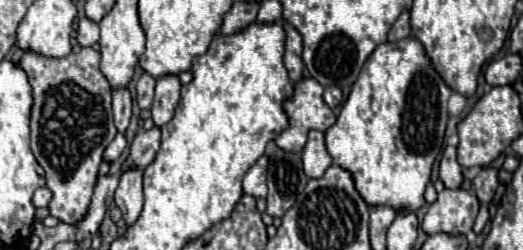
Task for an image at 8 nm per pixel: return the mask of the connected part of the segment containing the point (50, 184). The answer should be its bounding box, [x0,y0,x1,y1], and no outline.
[21,48,117,224]

